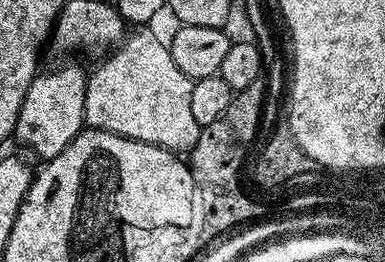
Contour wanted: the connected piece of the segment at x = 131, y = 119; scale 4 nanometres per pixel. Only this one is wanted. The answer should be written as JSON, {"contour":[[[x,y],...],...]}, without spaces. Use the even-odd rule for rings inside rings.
{"contour":[[[138,29],[131,32],[116,50],[108,55],[88,76],[86,89],[85,124],[89,128],[110,131],[120,137],[148,142],[162,146],[175,153],[190,151],[200,138],[201,125],[191,114],[191,92],[193,81],[179,70],[170,55],[164,39],[160,39],[151,29]]]}

